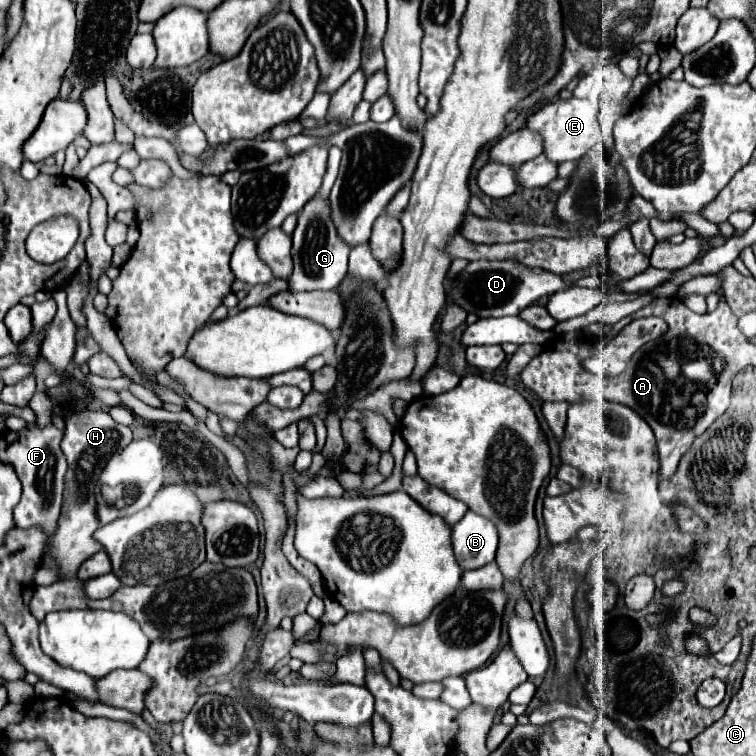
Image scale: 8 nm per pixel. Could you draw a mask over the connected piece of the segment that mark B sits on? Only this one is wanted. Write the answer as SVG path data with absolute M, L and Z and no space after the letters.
M468 510L466 516L452 526L452 548L464 572L482 568L496 558L498 530L492 520Z

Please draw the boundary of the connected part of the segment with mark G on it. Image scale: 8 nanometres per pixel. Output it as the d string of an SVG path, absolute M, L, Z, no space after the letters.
M314 196L298 214L298 226L292 234L292 258L294 272L290 276L290 290L334 290L348 272L350 248L340 240L336 224L332 224L332 212L328 212L328 198Z

